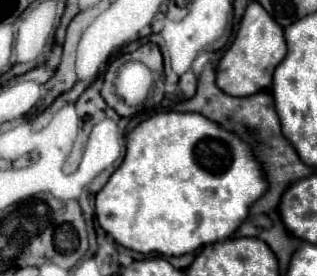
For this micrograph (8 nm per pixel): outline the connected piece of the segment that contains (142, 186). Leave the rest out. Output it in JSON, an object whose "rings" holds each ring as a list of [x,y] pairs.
{"rings":[[[160,112],[154,114],[150,118],[146,118],[144,122],[140,122],[126,138],[126,156],[124,162],[120,164],[120,168],[110,176],[110,180],[106,182],[106,186],[98,192],[96,196],[96,218],[100,222],[100,226],[122,246],[142,252],[142,254],[150,254],[150,252],[158,252],[162,256],[182,256],[188,252],[196,252],[202,246],[208,244],[216,244],[222,240],[228,240],[238,226],[246,220],[250,206],[268,190],[268,182],[266,182],[266,174],[262,170],[262,164],[256,160],[256,156],[252,154],[252,148],[234,132],[224,130],[220,124],[208,120],[202,114],[196,112]]]}

